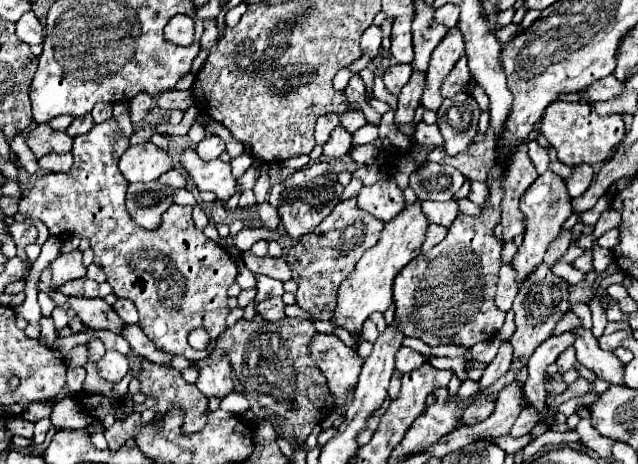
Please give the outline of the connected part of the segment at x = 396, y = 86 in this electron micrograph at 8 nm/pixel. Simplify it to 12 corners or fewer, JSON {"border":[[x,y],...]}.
{"border":[[393,64],[385,70],[383,82],[391,94],[413,74],[411,64]]}

